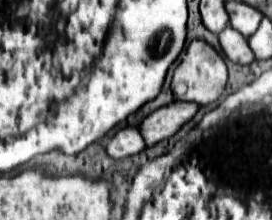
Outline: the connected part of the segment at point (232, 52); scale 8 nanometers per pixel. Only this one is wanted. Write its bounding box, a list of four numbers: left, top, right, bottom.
[218,25,254,65]

